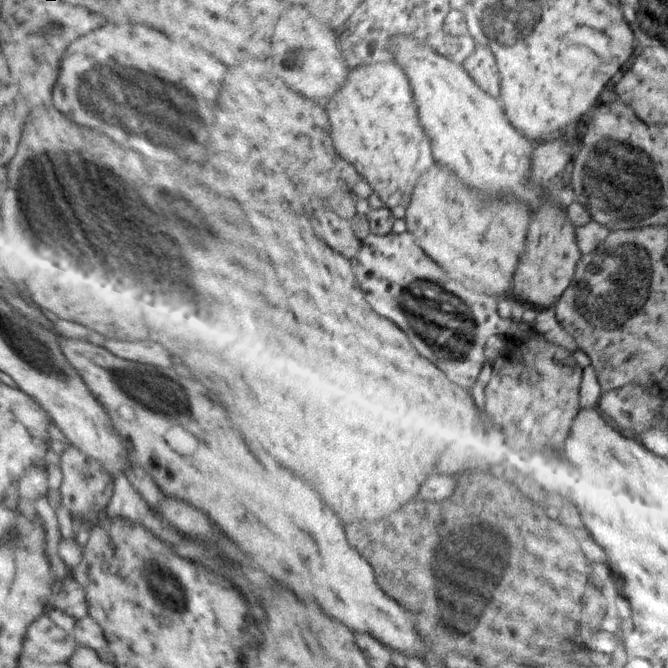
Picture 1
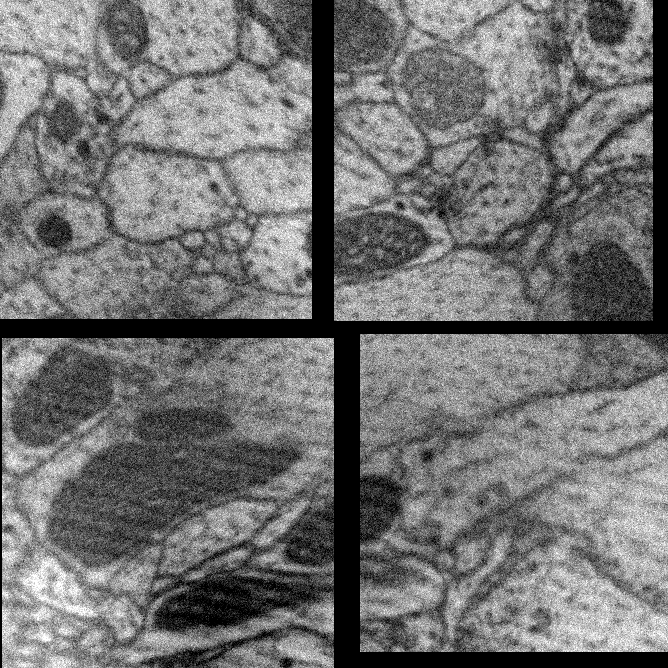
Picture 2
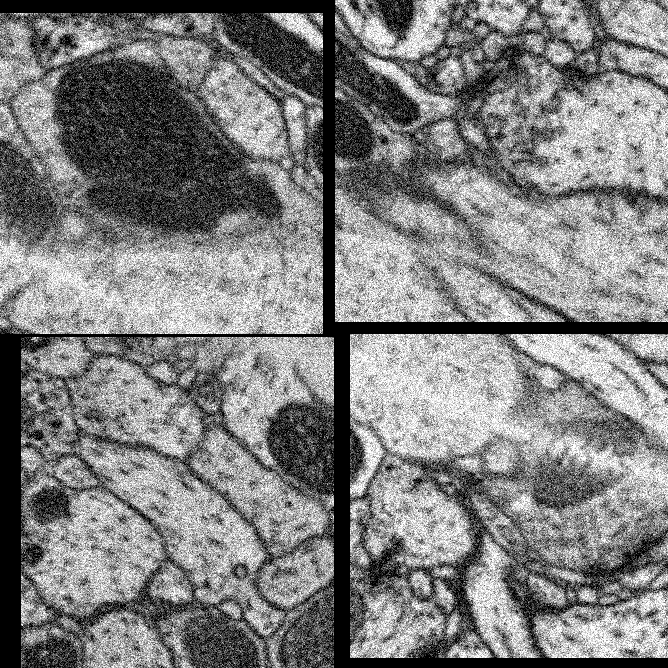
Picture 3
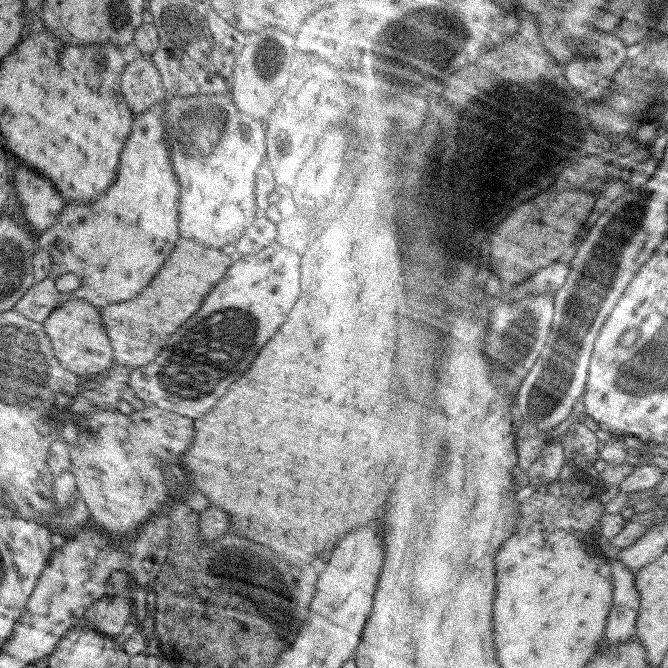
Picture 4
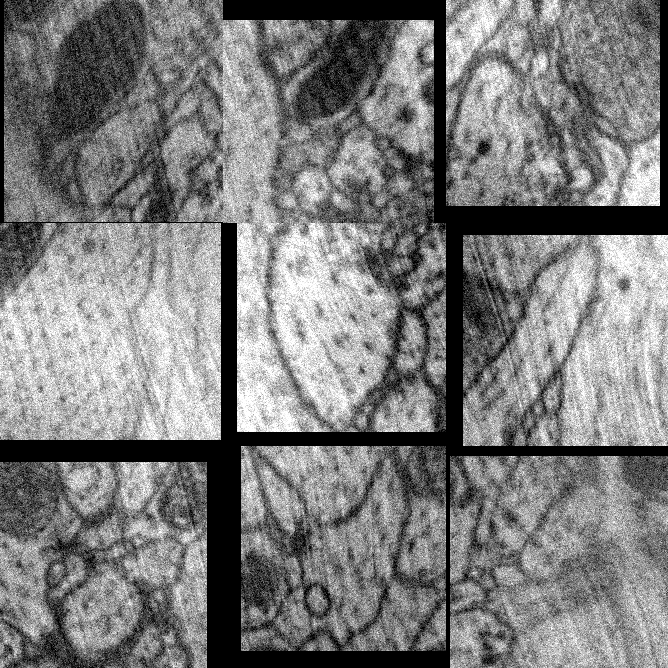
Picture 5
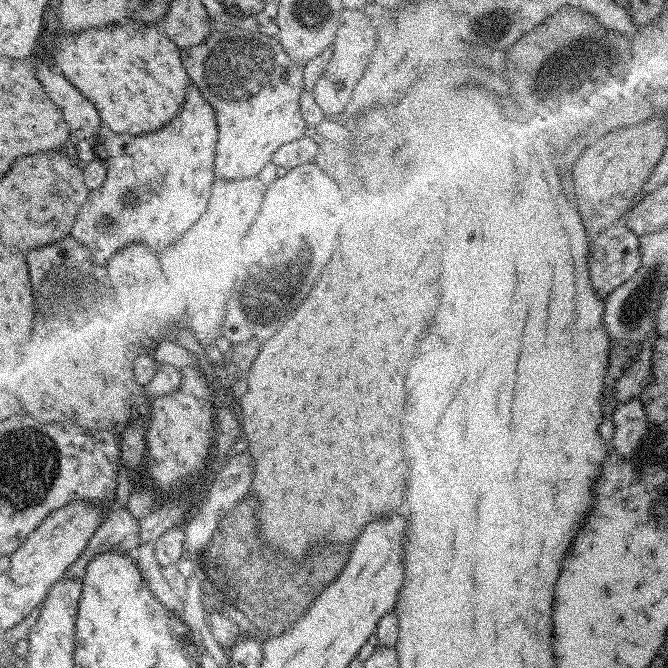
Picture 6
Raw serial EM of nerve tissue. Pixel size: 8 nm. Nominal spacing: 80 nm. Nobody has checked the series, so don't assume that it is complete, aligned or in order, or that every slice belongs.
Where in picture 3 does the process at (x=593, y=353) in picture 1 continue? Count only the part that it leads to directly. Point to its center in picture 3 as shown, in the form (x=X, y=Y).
(x=382, y=643)

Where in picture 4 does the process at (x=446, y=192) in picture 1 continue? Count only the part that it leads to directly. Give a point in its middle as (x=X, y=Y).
(x=137, y=323)

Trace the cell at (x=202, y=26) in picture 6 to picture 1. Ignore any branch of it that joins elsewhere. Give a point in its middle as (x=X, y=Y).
(x=482, y=65)

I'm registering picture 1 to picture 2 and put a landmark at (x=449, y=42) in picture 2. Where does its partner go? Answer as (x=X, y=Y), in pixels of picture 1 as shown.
(x=663, y=272)

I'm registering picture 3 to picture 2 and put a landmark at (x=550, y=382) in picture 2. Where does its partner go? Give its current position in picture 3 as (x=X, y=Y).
(x=452, y=317)

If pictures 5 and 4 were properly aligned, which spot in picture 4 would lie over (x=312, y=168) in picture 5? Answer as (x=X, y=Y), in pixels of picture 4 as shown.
(x=548, y=458)

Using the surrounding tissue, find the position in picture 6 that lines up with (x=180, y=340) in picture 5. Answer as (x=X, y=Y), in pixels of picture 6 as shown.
(x=469, y=381)

